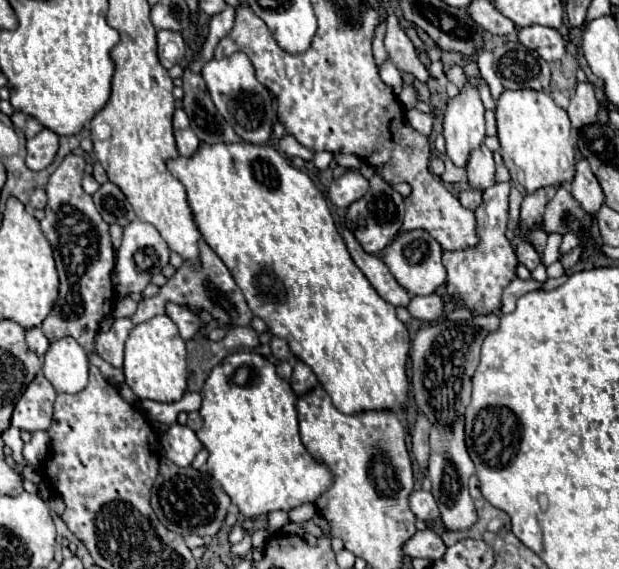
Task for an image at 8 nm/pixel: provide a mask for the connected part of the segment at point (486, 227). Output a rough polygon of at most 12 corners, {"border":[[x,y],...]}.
{"border":[[509,183],[483,193],[479,247],[445,251],[447,293],[499,313],[517,257],[505,237]]}

